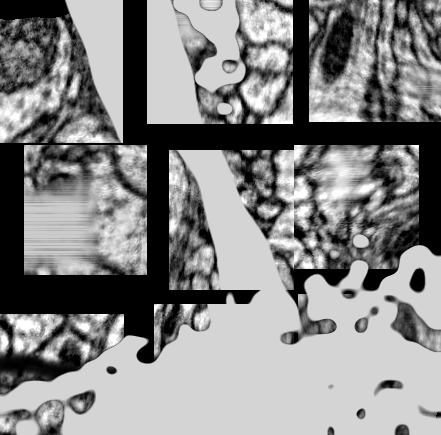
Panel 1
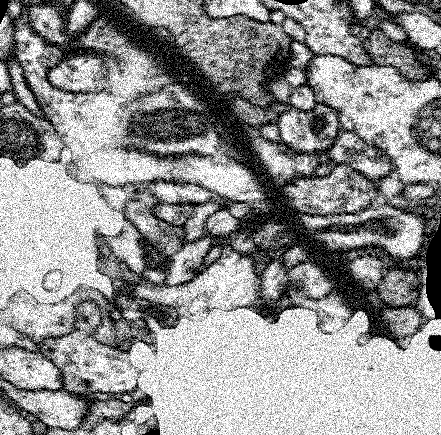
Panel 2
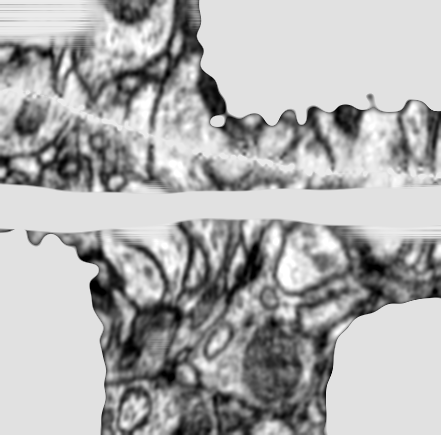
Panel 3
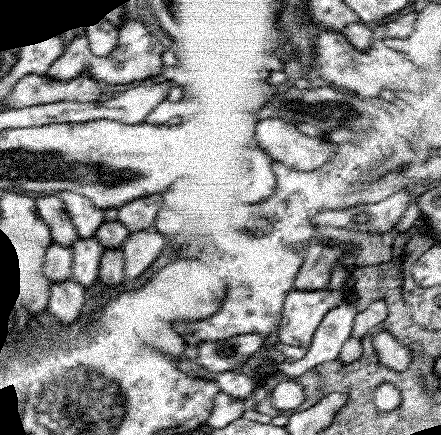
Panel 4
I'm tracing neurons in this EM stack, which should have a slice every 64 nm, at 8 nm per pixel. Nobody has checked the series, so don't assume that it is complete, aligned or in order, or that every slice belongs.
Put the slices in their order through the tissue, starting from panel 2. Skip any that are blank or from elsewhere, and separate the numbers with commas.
2, 1, 4, 3

